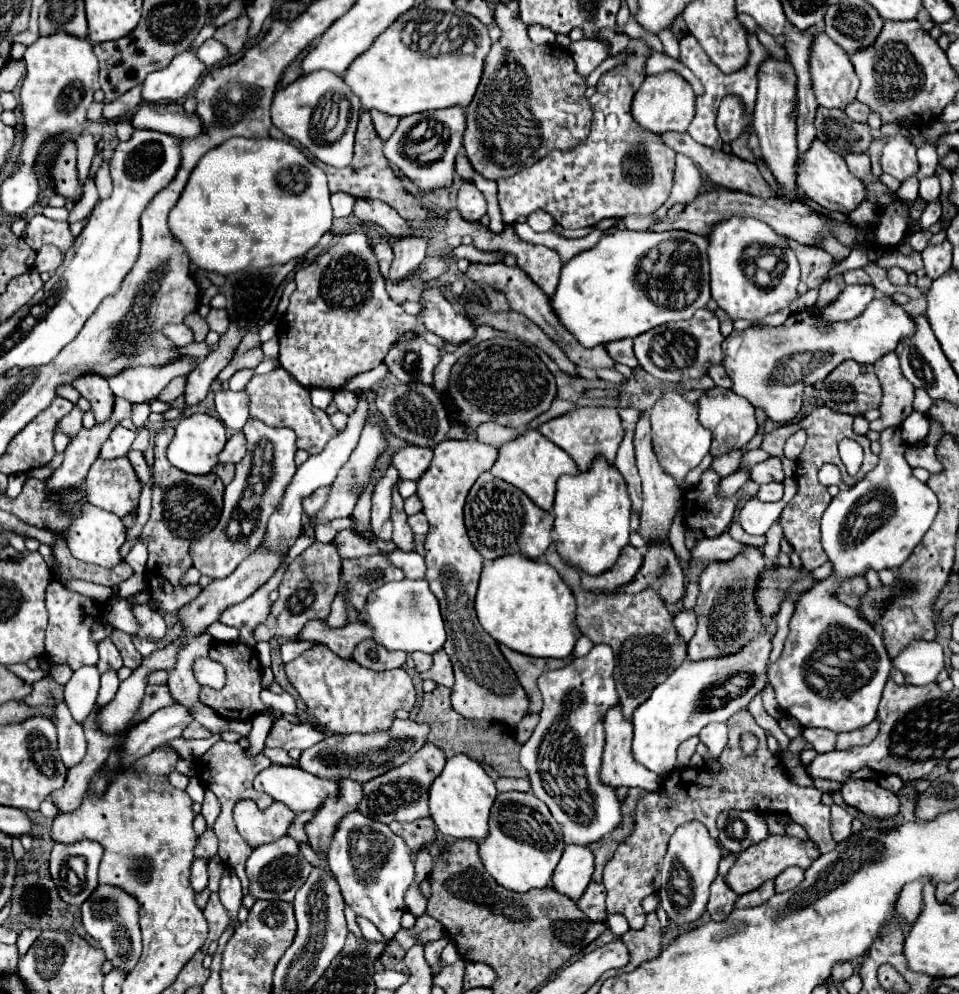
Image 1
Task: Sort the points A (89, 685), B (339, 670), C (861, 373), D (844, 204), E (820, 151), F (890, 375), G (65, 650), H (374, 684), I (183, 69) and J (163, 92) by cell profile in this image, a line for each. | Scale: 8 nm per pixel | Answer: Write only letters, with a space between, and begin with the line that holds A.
A
B H
C
D E
F
G
I J

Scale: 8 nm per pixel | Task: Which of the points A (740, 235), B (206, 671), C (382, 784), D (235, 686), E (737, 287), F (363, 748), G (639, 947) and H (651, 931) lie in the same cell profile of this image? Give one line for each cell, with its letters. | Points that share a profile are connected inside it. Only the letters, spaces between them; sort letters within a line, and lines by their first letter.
A E
B
C
D
F
G H

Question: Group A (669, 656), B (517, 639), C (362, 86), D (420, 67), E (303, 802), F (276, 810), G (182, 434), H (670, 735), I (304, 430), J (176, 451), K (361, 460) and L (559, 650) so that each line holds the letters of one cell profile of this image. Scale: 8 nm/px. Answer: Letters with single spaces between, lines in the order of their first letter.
A
B L
C D
E
F
G J
H
I
K

